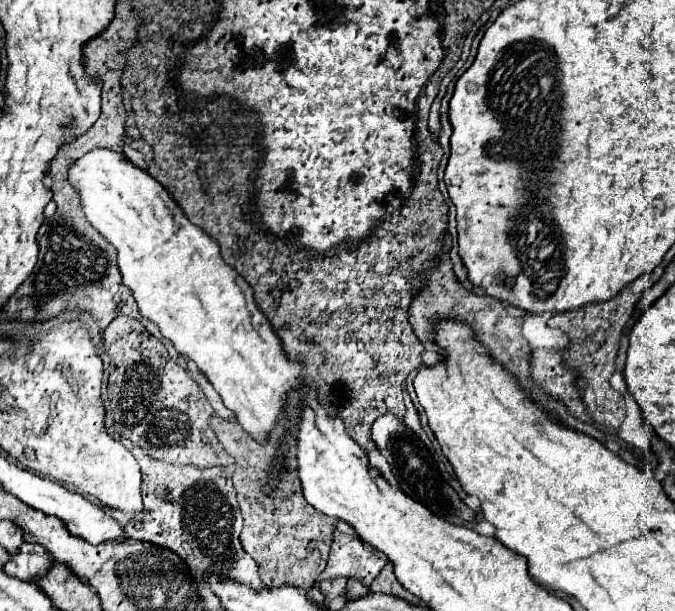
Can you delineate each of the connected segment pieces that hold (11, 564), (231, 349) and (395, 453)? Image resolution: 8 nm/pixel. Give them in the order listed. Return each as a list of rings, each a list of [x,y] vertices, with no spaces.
[[[22,543],[20,553],[12,555],[12,559],[6,563],[6,573],[22,581],[40,581],[50,573],[52,565],[54,557],[44,545]]]
[[[96,147],[76,159],[68,169],[68,181],[78,191],[88,223],[118,251],[118,269],[124,285],[134,293],[142,317],[150,319],[170,339],[180,355],[186,355],[210,379],[224,405],[234,411],[238,423],[256,441],[264,443],[268,429],[282,415],[286,393],[300,385],[300,363],[288,361],[268,319],[258,309],[252,287],[222,259],[220,245],[202,227],[194,225],[174,197],[146,169],[136,167],[124,153]]]
[[[394,415],[378,417],[372,425],[372,437],[374,437],[374,443],[378,445],[380,453],[388,459],[392,473],[398,477],[400,487],[408,497],[422,503],[434,515],[444,517],[450,523],[464,525],[464,523],[474,519],[474,511],[464,505],[464,501],[456,495],[456,491],[448,483],[444,483],[444,479],[438,473],[438,467],[436,467],[434,459],[426,451],[424,443],[402,421],[394,419]]]

